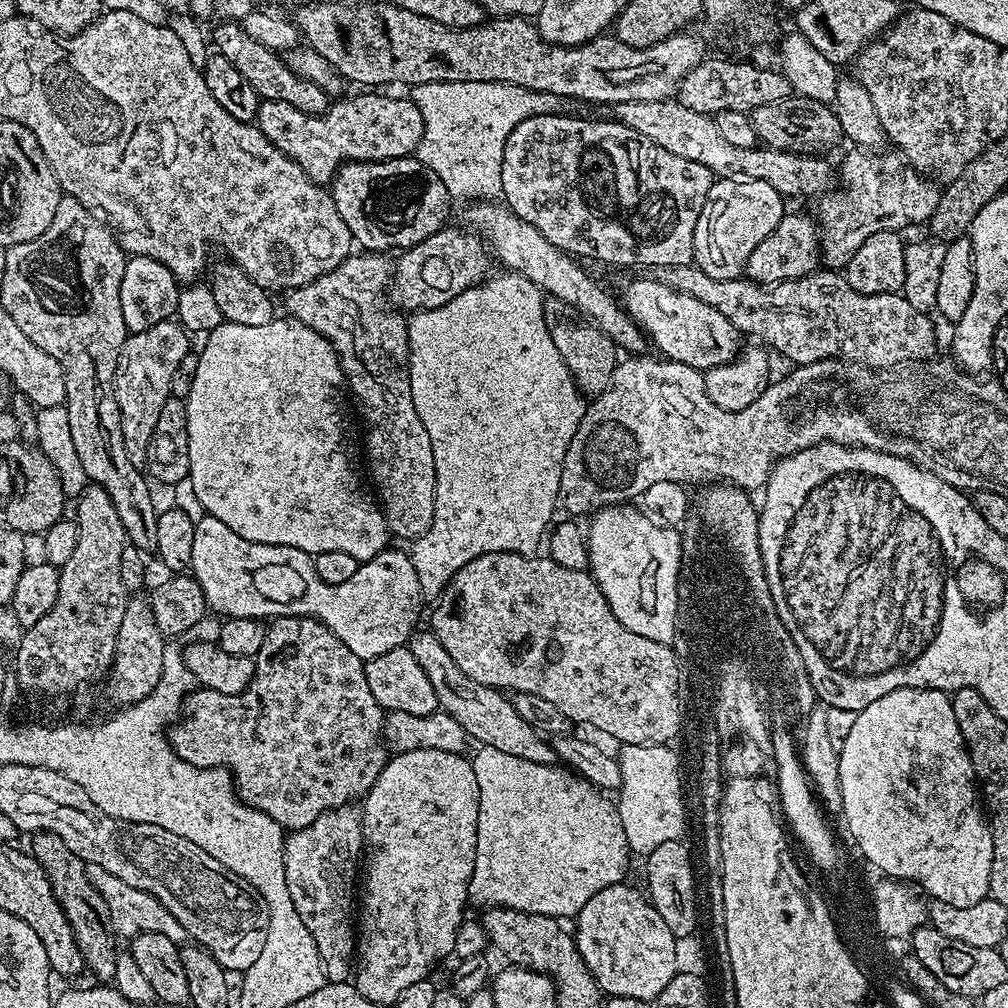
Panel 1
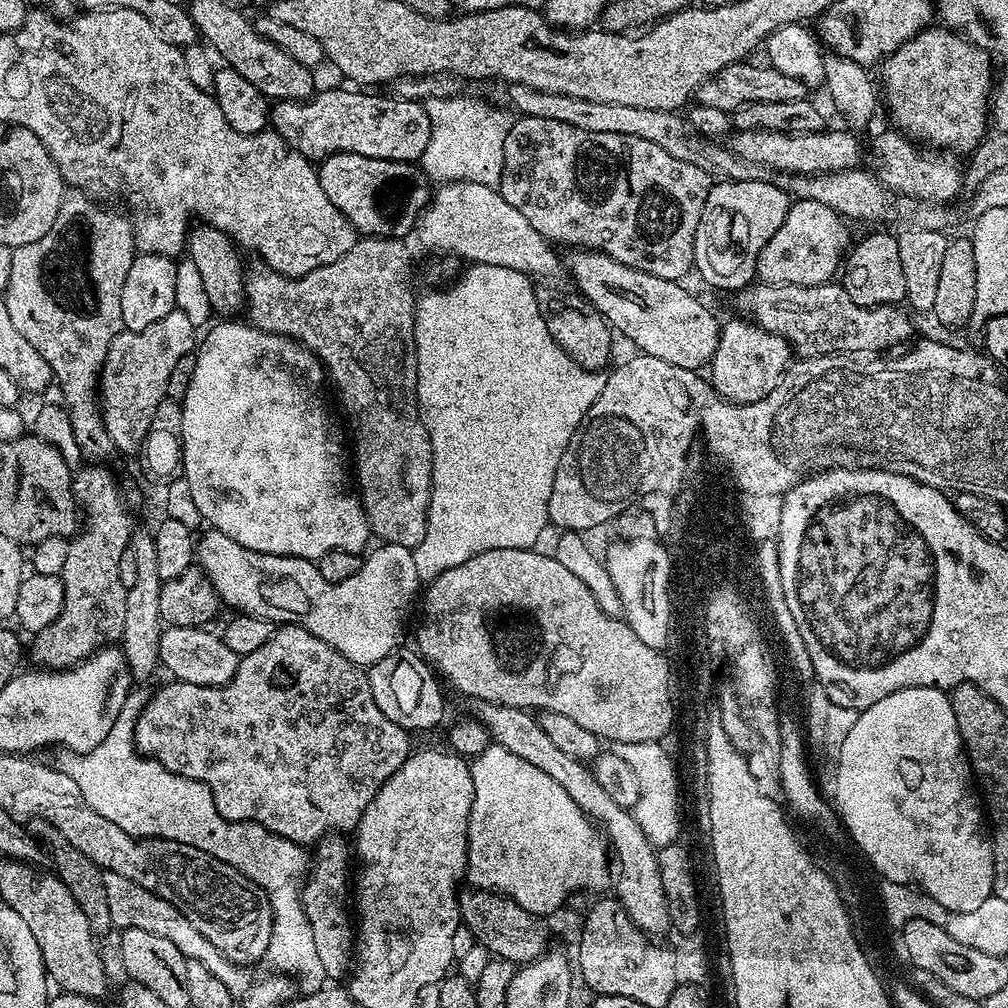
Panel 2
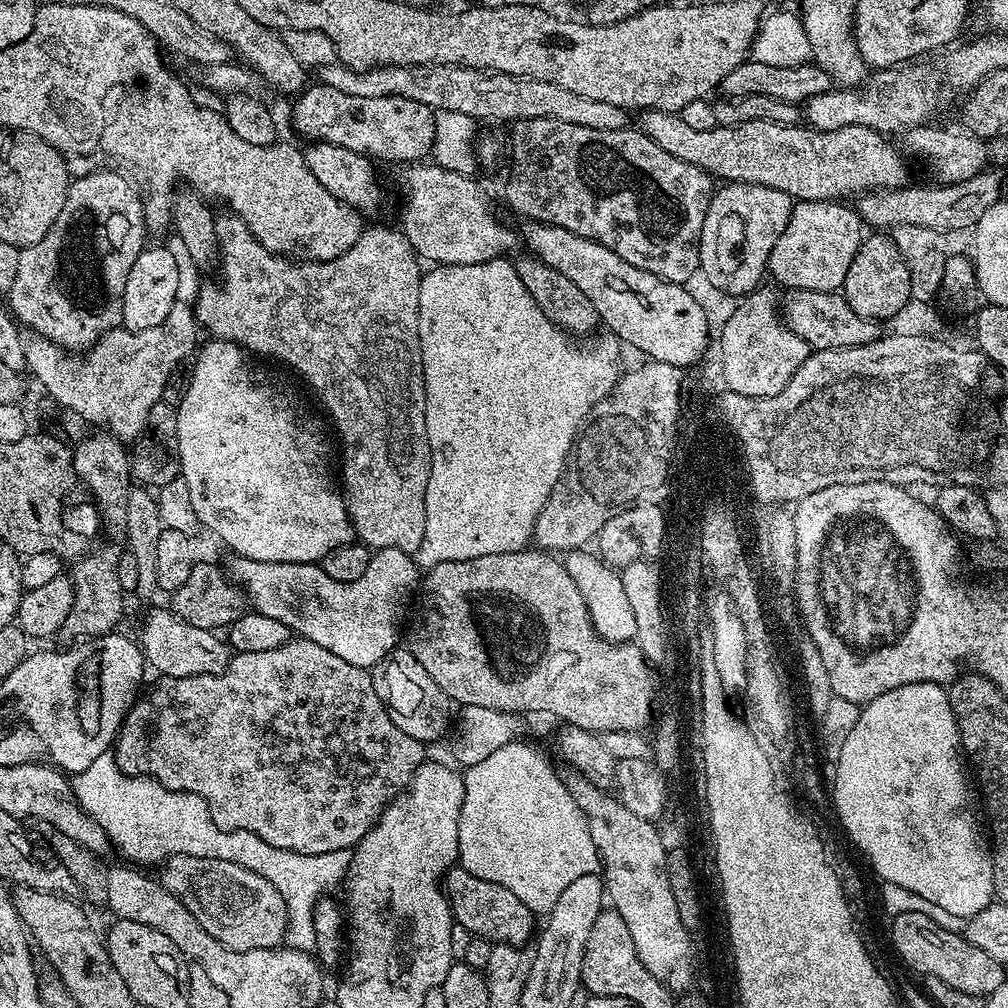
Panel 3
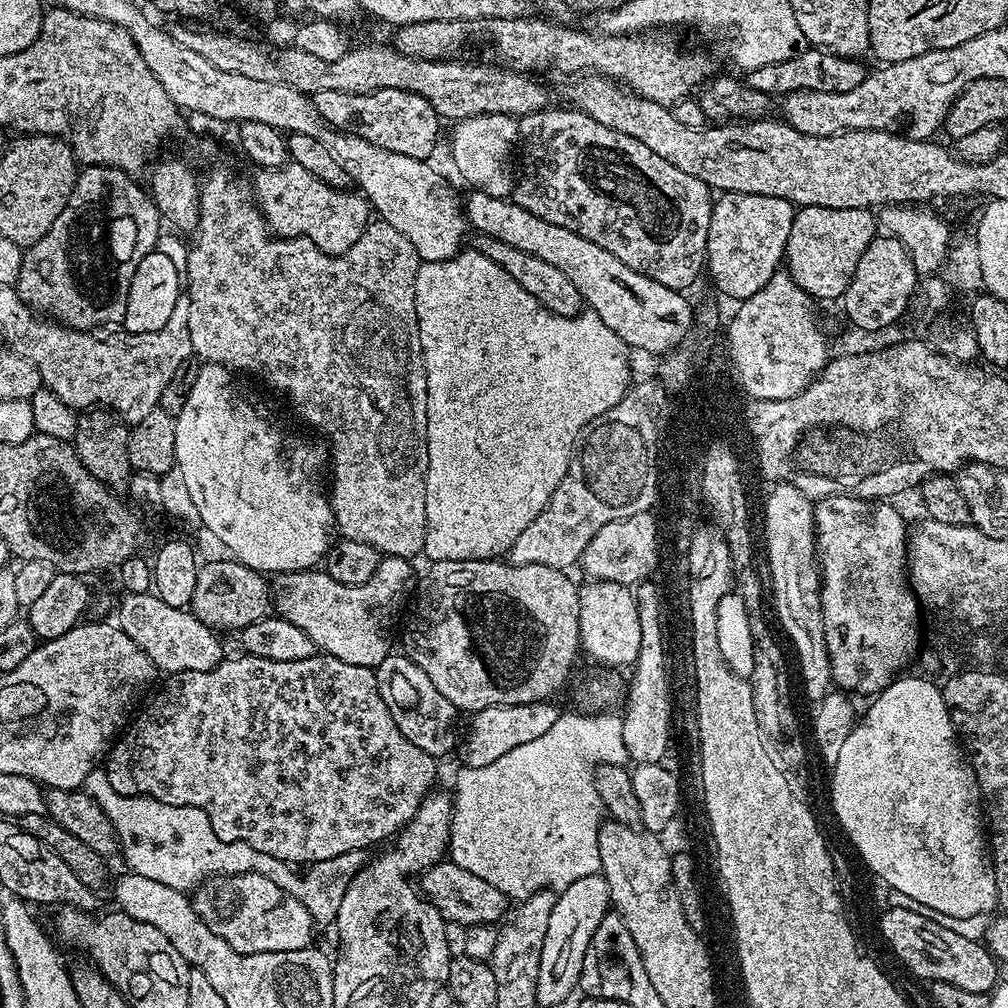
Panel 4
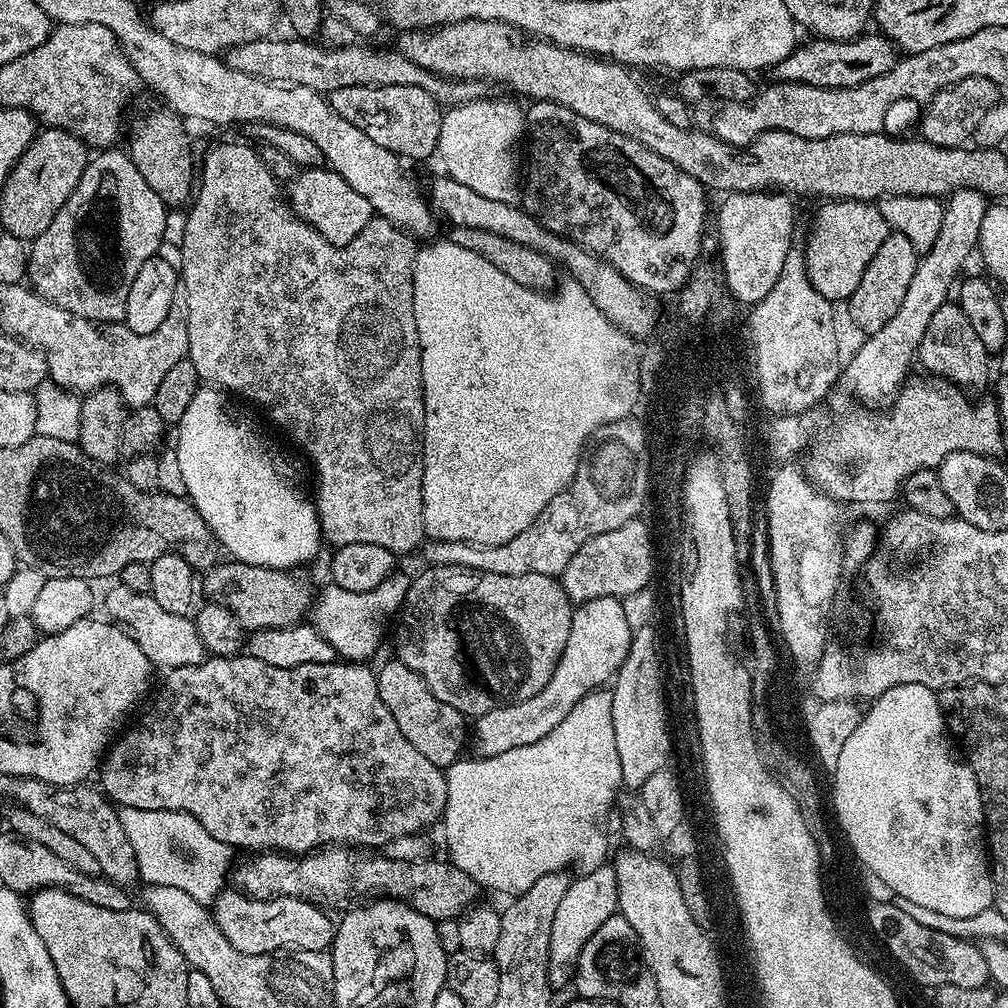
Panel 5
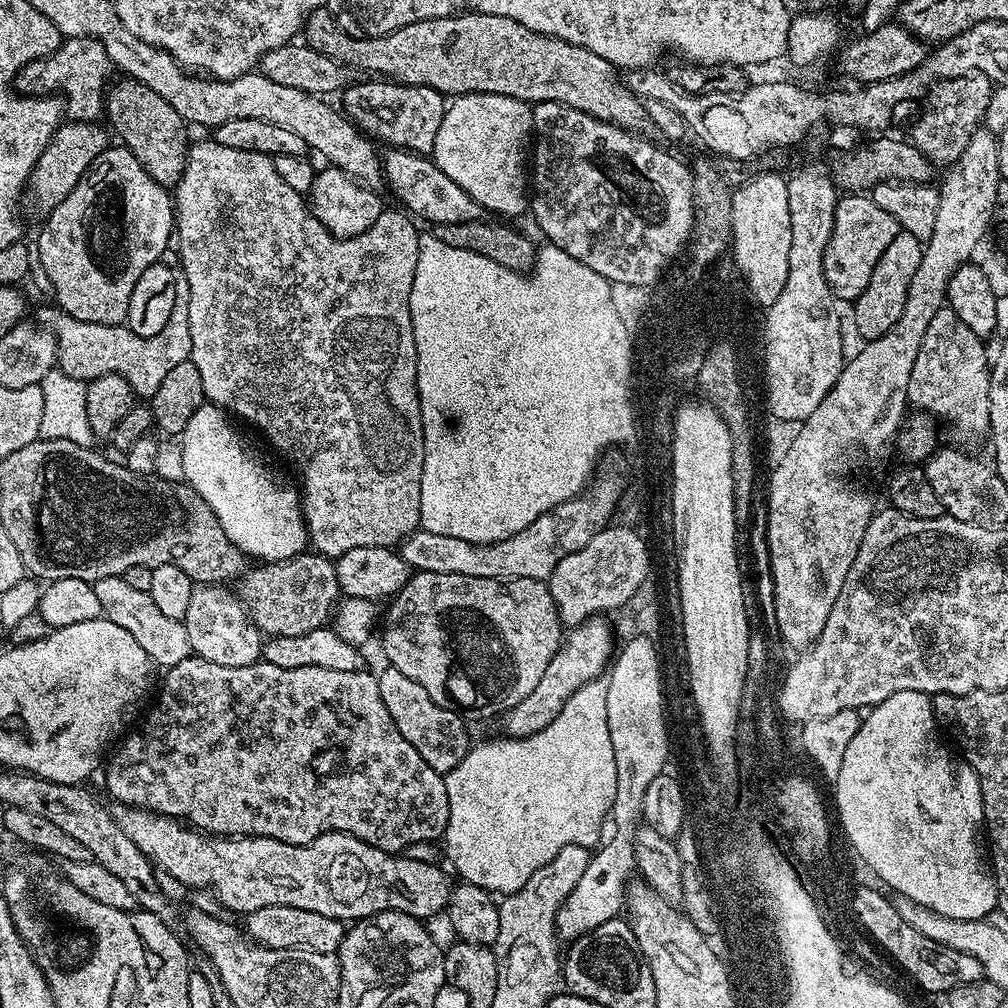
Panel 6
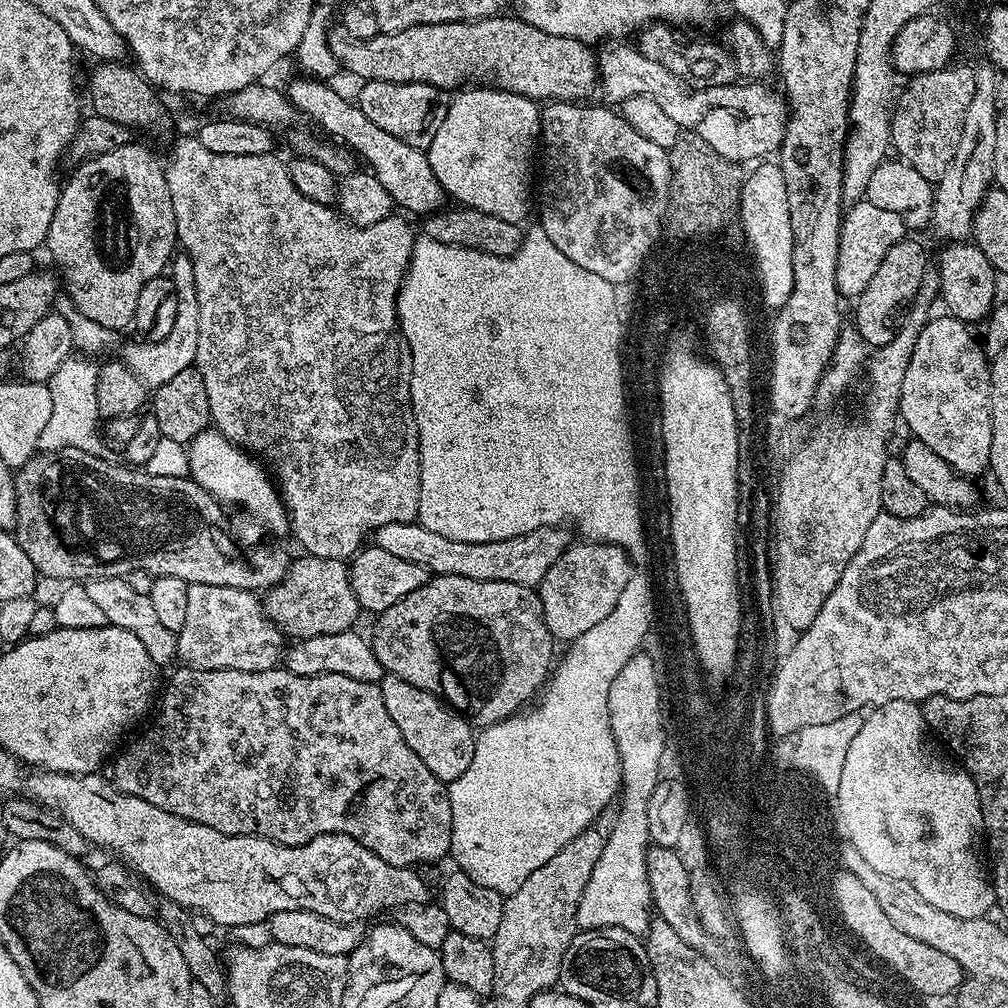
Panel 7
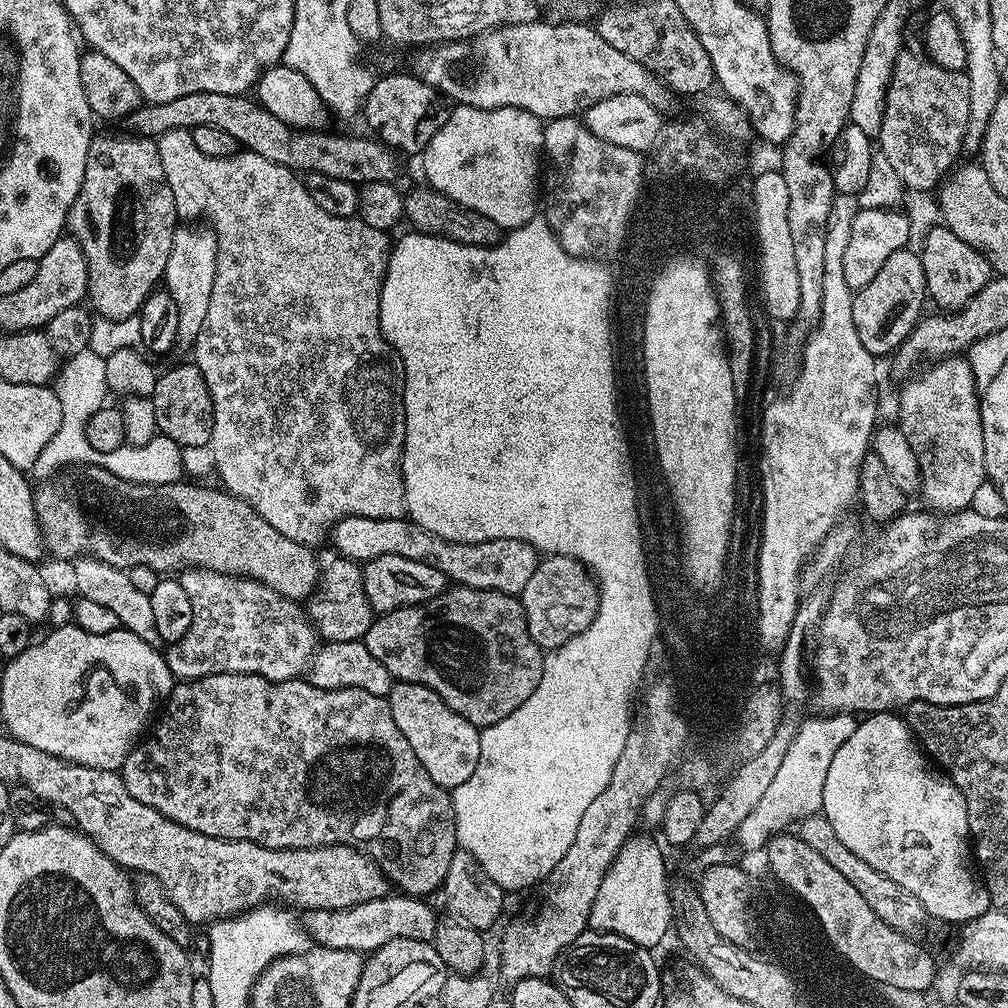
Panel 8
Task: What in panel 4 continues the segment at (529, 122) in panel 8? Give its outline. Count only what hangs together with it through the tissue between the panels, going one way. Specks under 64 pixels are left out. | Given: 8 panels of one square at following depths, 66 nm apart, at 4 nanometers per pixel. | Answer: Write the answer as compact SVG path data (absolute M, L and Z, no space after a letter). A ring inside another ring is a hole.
M478 114L459 121L452 132L452 164L469 189L491 196L511 197L514 187L514 153L520 126L515 116Z

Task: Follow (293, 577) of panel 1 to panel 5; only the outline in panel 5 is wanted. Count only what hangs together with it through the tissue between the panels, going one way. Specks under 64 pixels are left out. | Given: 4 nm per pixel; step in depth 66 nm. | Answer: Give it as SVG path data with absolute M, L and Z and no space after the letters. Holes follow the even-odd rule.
M394 572L388 576L386 581L382 582L381 586L378 586L372 591L350 591L343 590L343 588L336 584L329 583L328 588L324 589L321 594L315 597L313 601L313 607L311 611L312 625L319 630L324 638L333 646L337 655L344 660L361 663L368 661L367 659L372 657L378 650L386 626L390 620L396 615L399 615L401 608L404 605L405 596L408 593L411 579L404 574Z

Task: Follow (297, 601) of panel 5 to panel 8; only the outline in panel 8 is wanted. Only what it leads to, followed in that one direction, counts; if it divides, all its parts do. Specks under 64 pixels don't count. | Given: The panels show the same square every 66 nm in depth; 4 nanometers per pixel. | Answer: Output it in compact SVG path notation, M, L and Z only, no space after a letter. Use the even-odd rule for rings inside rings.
M337 558L328 565L323 565L314 591L307 597L306 616L314 625L314 631L321 641L350 642L363 640L370 630L374 613L366 598L364 573L361 565L352 558Z

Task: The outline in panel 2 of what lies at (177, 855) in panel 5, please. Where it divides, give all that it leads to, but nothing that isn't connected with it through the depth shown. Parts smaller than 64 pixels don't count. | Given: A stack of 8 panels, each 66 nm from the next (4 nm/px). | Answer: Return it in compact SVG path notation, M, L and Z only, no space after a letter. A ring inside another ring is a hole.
M136 694L129 695L110 734L106 734L94 750L82 753L53 751L56 753L50 757L52 767L74 778L86 806L114 822L114 826L126 830L126 834L194 846L250 878L250 882L264 891L272 907L272 933L266 953L266 961L272 967L269 969L295 978L301 993L317 992L325 987L326 977L314 947L310 922L306 922L300 901L302 881L310 868L309 855L304 854L301 845L266 830L261 824L222 818L212 792L202 782L174 774L157 760L140 755L136 750L136 719L144 706L143 699L139 700Z

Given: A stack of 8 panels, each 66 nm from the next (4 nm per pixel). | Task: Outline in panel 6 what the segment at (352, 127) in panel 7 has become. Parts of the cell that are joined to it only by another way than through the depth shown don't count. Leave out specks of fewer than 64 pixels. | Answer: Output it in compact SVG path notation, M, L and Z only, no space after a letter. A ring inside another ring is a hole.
M389 147L387 151L388 153L383 153L382 156L382 171L387 191L392 191L413 217L421 221L429 220L429 225L432 226L485 219L485 208L474 202L474 198L470 198L470 194L466 194L466 190L462 190L458 182L446 178L435 160L424 154L410 152L406 148Z

